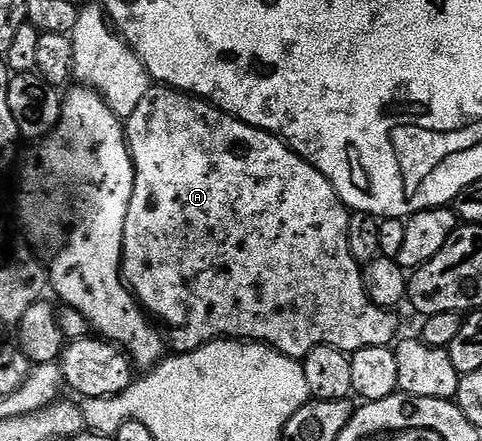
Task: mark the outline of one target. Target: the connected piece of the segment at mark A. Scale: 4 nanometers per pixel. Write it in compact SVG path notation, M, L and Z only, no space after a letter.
M161 84L151 85L144 100L140 100L136 112L125 119L124 129L134 161L134 195L126 221L124 274L130 289L134 291L134 297L141 302L142 309L153 315L168 331L169 345L177 353L187 354L209 342L233 338L261 342L264 346L273 346L290 358L301 360L317 346L331 346L352 355L360 348L390 346L399 337L397 313L385 310L371 300L366 291L363 267L358 265L348 248L351 211L340 200L330 181L311 162L305 162L296 151L291 150L282 139L241 122L239 118L219 110L212 102Z

